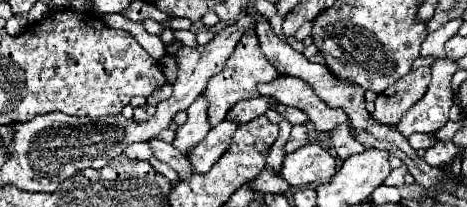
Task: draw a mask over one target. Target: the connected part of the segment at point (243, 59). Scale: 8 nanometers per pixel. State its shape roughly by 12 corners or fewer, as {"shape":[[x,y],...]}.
{"shape":[[253,30],[209,80],[209,124],[279,76]]}

